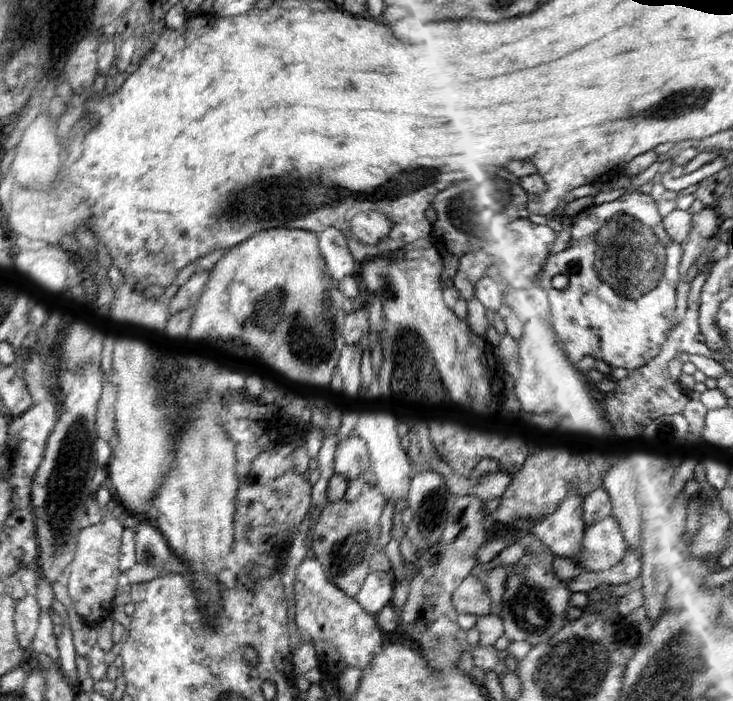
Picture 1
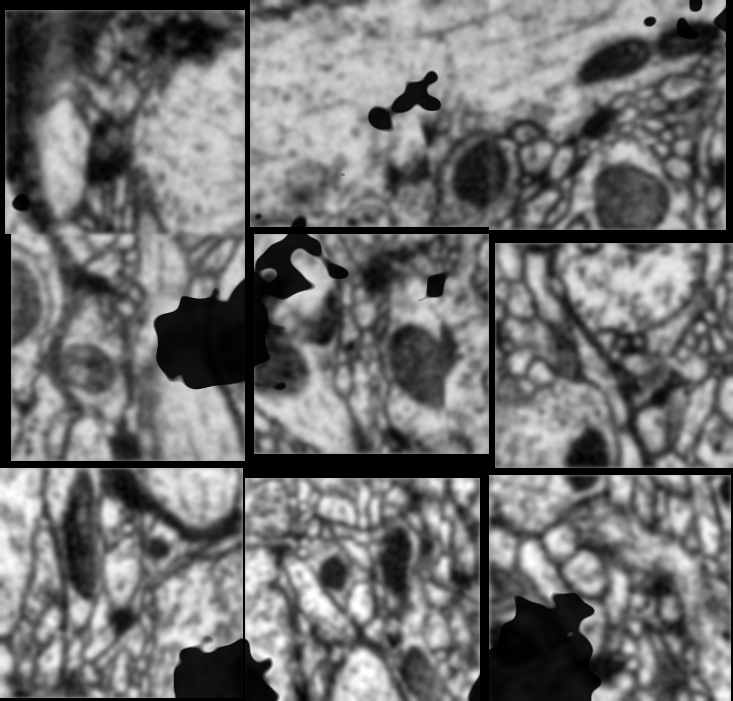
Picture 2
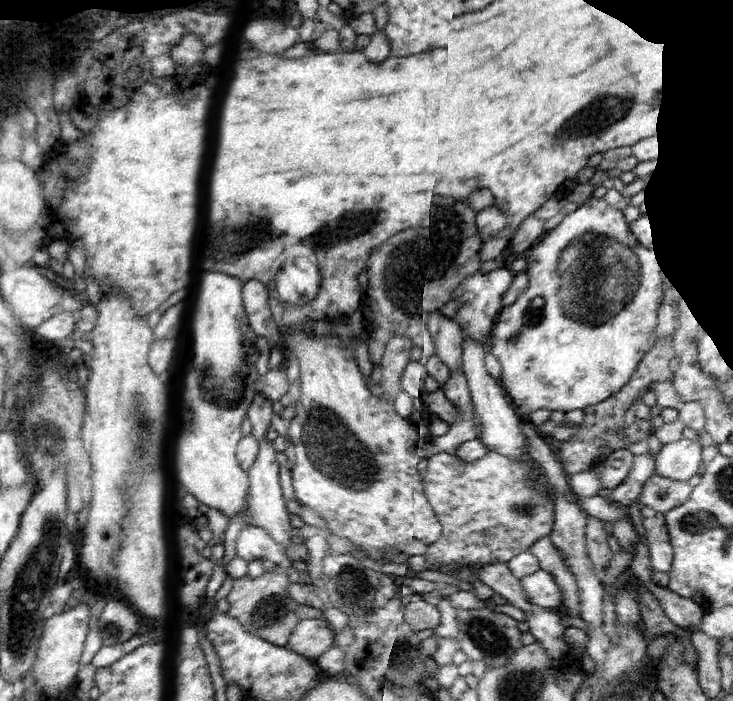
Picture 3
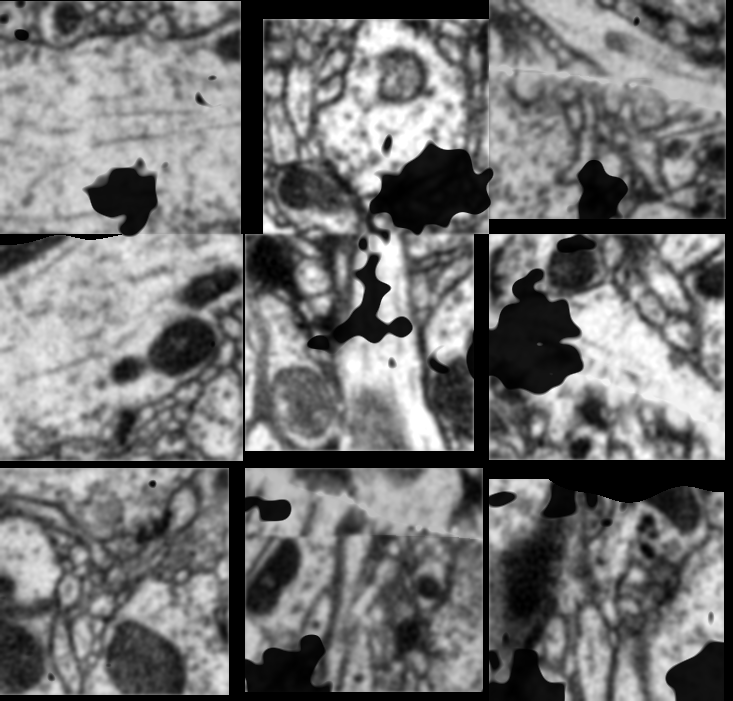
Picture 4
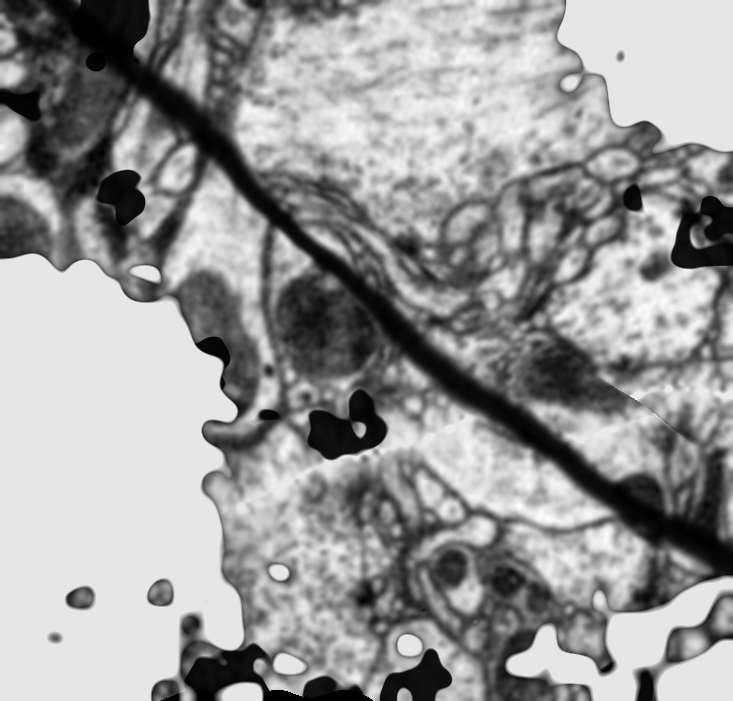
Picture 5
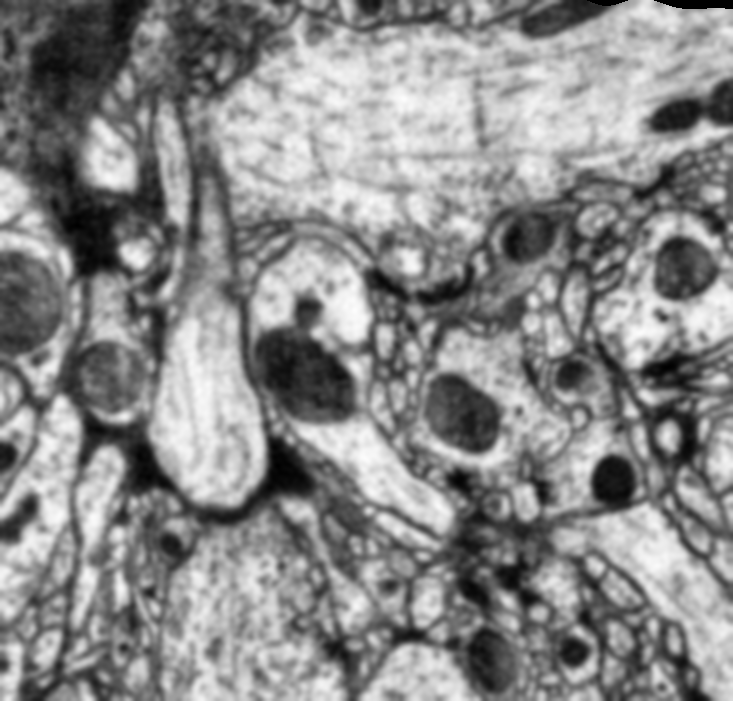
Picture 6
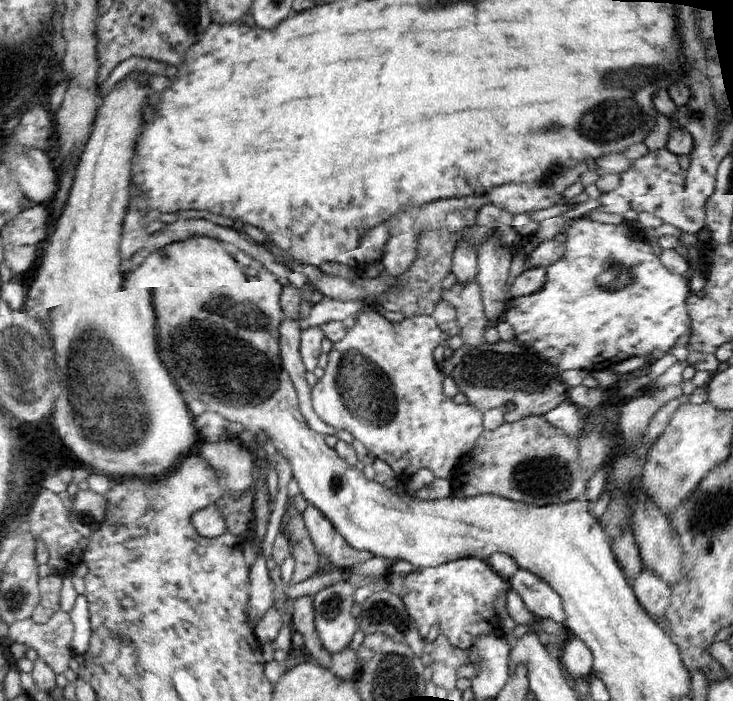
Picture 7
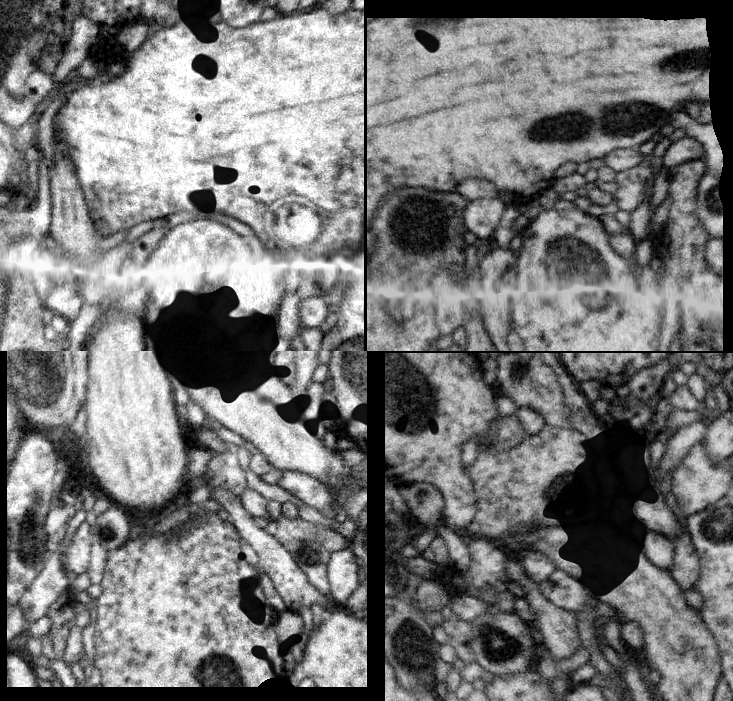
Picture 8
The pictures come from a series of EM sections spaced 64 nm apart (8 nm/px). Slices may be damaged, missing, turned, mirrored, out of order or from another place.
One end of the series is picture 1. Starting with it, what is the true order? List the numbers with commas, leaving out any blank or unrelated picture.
1, 3, 2, 8, 6, 4, 7, 5

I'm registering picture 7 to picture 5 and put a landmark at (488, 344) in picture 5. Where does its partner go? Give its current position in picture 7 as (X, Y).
(424, 336)

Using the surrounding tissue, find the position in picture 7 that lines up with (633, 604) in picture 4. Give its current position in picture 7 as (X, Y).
(123, 86)

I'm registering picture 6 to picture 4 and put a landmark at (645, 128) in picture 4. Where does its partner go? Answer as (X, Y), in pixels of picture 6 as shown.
(393, 572)

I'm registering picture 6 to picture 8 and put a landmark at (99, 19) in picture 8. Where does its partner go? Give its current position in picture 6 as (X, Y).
(208, 12)

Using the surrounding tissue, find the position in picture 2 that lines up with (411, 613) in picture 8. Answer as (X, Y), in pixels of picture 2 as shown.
(418, 644)

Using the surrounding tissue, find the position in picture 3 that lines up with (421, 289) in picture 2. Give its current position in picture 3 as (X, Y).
(340, 369)

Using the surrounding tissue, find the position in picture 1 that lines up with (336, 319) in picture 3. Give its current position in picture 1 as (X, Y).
(412, 248)

